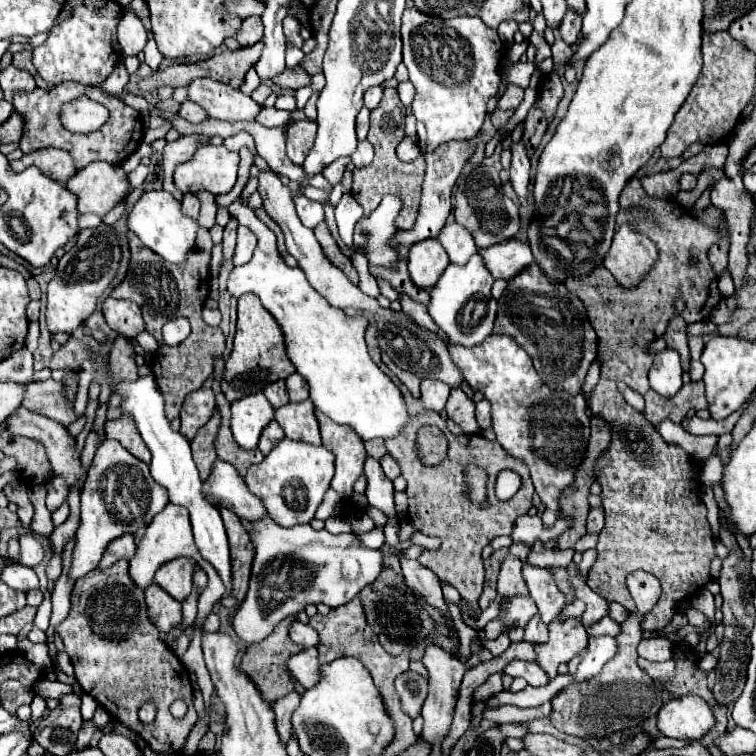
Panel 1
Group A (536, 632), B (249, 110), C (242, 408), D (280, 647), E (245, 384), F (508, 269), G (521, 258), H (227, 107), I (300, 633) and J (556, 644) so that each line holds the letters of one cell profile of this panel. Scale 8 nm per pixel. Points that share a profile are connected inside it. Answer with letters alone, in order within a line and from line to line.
A
B H
C
D
E
F G
I
J

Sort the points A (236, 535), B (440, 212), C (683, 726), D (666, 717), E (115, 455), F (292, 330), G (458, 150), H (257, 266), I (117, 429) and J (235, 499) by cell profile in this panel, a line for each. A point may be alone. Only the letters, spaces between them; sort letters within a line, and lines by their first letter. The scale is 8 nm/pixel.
A
B G
C D
E
F H
I
J

